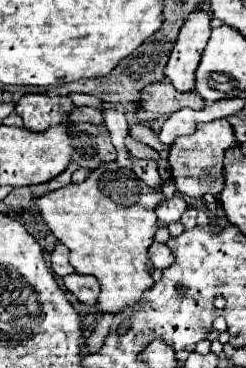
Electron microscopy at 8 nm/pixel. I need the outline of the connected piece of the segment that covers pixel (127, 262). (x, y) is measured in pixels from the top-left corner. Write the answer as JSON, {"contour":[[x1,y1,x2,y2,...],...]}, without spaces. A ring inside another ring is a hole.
{"contour":[[101,164,81,184,67,184,33,204,59,242,71,250,71,266,77,274,91,274,101,284,97,298,99,312,119,312,141,300,141,294,153,286,147,248,153,244,157,230,155,206,161,194,149,190,131,168]]}

